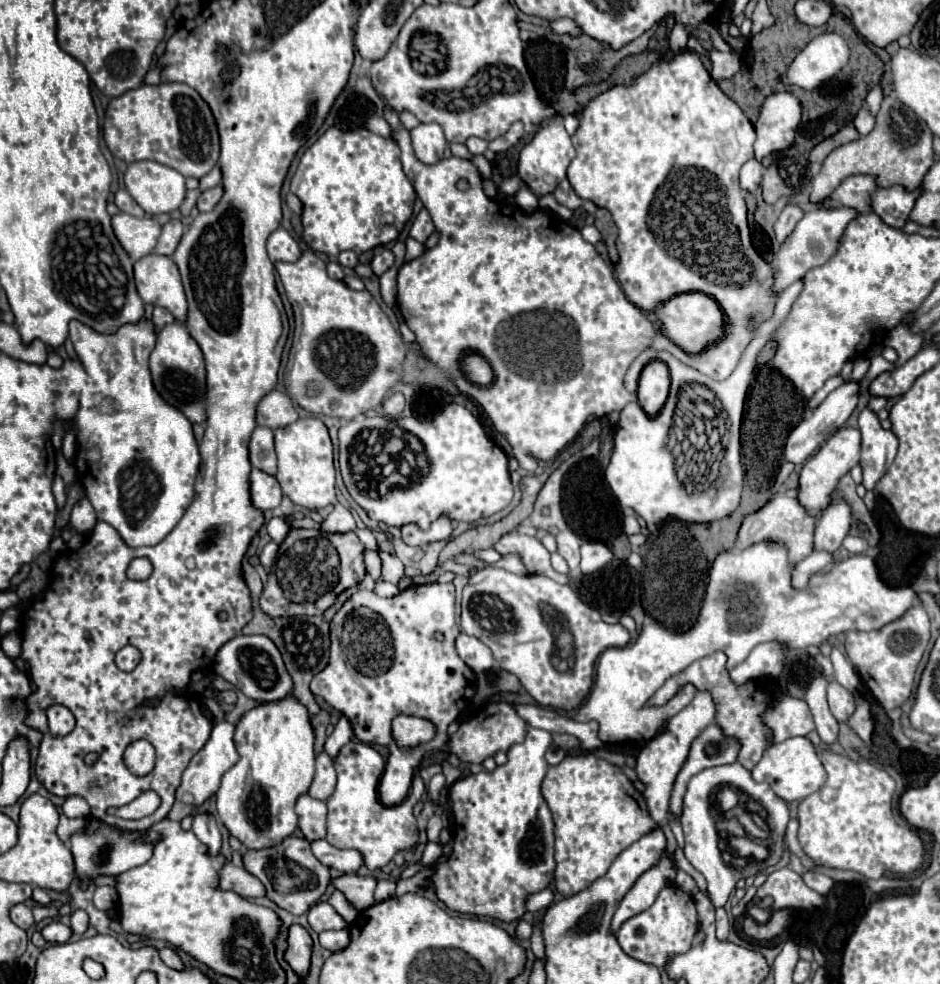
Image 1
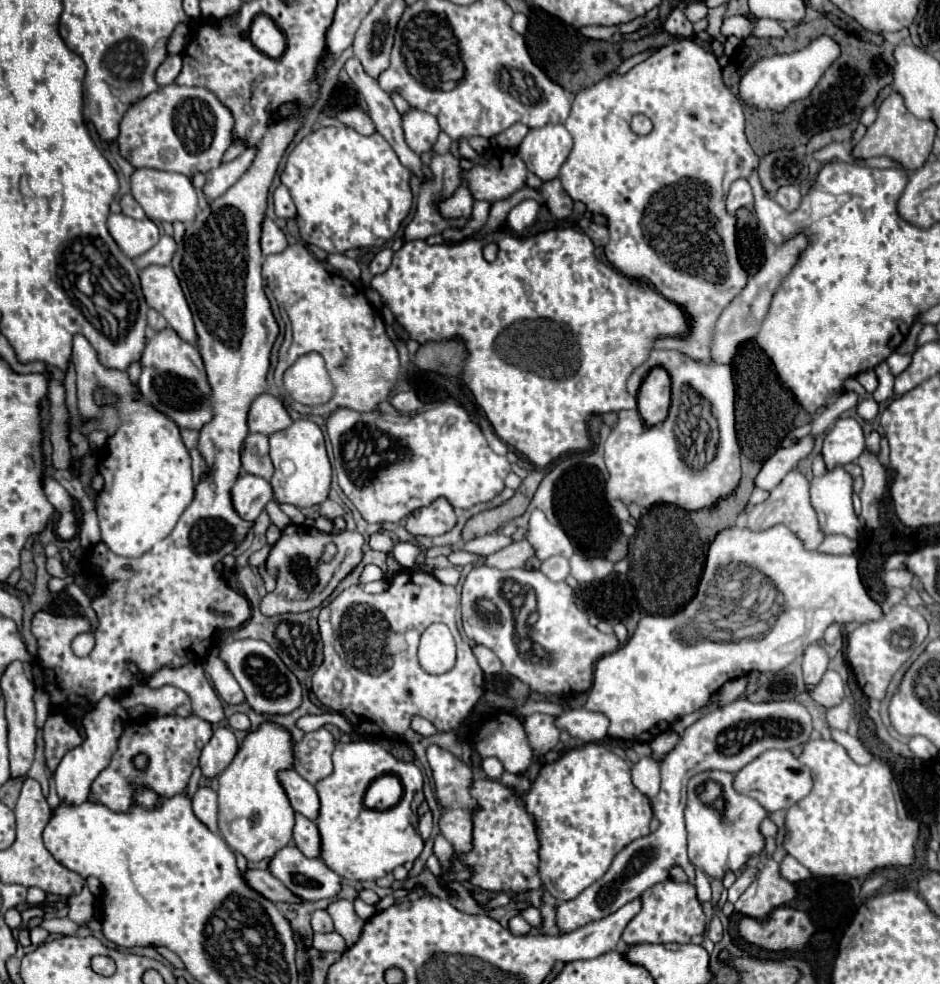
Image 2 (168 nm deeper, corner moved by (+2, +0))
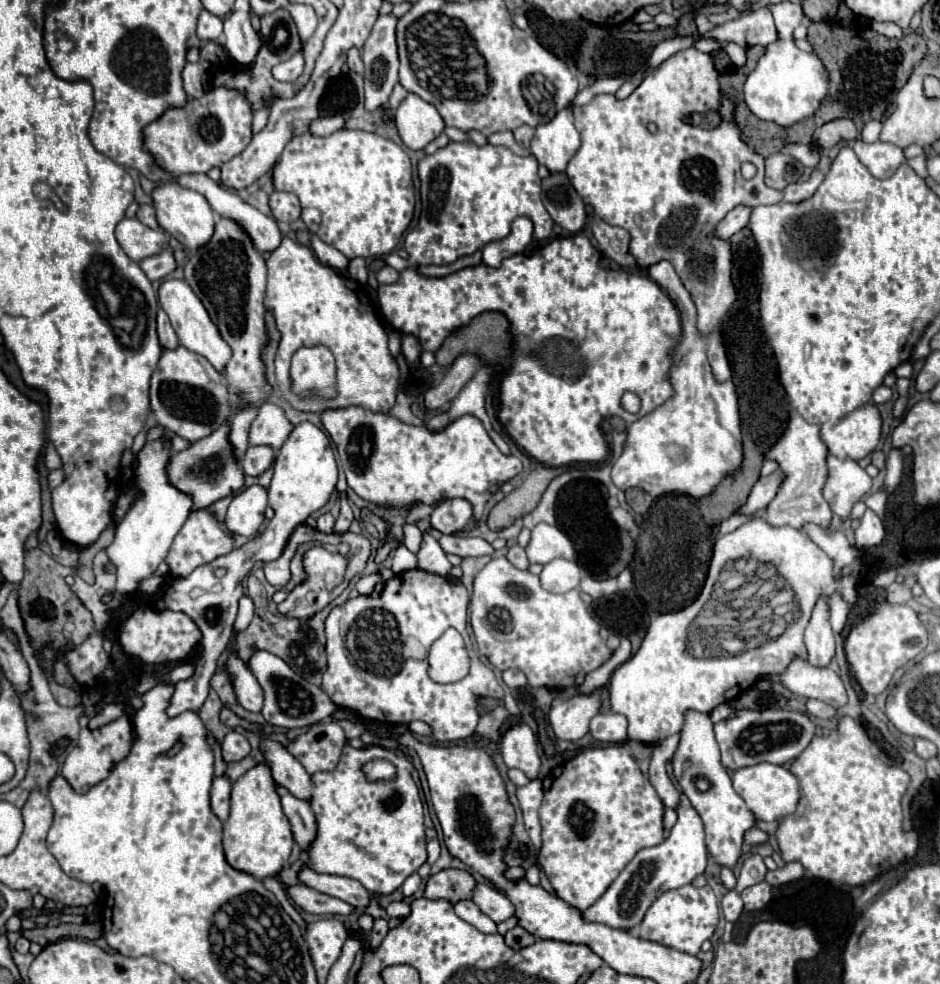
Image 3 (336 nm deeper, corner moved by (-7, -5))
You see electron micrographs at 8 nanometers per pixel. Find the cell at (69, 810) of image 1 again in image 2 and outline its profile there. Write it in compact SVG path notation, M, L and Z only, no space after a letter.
M113 696L101 698L91 710L87 710L83 714L81 726L85 728L85 738L83 738L81 746L71 748L69 752L65 752L65 756L61 758L57 770L53 772L55 784L57 784L57 794L65 804L81 804L81 802L87 800L93 780L99 776L101 770L105 770L109 766L111 756L117 750L117 742L123 734L123 722L127 718L129 718L127 710Z

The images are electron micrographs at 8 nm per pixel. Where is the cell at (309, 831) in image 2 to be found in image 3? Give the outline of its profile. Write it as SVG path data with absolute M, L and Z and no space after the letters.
M278 787L278 793L282 797L282 809L290 819L294 841L304 851L308 851L312 841L316 839L316 819L314 819L314 811L310 803L292 797L284 787Z

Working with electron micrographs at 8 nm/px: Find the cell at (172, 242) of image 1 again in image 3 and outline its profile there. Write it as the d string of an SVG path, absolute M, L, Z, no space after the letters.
M166 247L158 255L142 259L140 267L142 267L142 271L146 271L146 277L150 281L162 281L170 273L174 273L178 265L176 265L176 259L174 259L174 251L170 247Z

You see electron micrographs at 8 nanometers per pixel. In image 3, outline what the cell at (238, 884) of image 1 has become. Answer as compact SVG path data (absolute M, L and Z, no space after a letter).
M290 885L284 889L286 895L306 913L316 913L316 915L350 915L354 911L352 905L334 899L330 895L318 893L306 885Z

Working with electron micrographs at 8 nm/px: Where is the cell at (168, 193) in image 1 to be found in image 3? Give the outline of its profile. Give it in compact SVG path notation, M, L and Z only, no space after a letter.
M166 181L166 183L160 183L160 185L154 187L152 203L154 203L154 209L156 209L158 225L164 231L168 231L172 237L176 237L190 251L198 249L202 243L208 243L210 235L214 233L214 211L206 203L206 197L200 195L198 191L184 189L176 181Z

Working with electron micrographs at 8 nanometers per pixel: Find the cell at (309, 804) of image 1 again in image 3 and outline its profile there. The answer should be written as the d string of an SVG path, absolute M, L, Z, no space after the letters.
M262 741L262 751L266 753L266 763L272 769L272 777L274 781L288 789L294 797L310 801L314 783L310 779L310 775L306 773L306 769L298 763L298 759L294 759L280 743L276 741Z

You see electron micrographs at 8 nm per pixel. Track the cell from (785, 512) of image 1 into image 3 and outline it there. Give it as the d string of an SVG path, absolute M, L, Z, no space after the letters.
M792 413L788 429L784 431L782 439L778 439L778 443L768 451L768 457L778 461L780 469L786 471L786 479L778 495L772 499L772 503L766 509L766 521L772 527L790 525L794 529L802 529L808 523L816 523L822 529L830 529L832 511L826 499L822 497L822 485L828 475L828 467L826 467L828 449L826 443L820 439L820 427L802 421L804 419L800 415Z

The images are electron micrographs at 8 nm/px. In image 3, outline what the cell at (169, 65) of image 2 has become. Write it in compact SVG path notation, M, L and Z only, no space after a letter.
M186 63L184 71L182 71L182 81L184 81L184 91L190 97L202 97L204 95L202 73L204 73L204 67L200 63Z

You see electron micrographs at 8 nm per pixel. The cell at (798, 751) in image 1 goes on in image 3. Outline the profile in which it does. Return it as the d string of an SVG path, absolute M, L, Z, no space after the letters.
M758 763L752 767L744 767L732 773L734 789L736 793L746 801L750 811L758 821L776 821L786 815L792 815L800 801L800 785L796 775L786 769L784 765L772 765L772 763Z

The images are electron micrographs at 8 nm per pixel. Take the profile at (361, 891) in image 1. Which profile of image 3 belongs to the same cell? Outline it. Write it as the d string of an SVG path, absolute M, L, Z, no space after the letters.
M394 901L394 903L390 903L390 905L386 907L386 913L388 913L390 917L406 917L406 915L410 913L410 905L404 903L404 901Z

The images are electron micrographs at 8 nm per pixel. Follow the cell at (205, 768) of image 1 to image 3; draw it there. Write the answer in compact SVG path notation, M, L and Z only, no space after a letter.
M230 731L224 741L222 741L222 759L226 763L234 763L234 761L240 761L244 757L248 757L250 753L250 743L244 735L236 733L236 731Z

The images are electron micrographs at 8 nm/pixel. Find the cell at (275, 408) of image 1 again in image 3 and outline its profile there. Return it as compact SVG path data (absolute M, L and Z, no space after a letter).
M266 401L262 403L256 419L252 421L250 445L268 445L278 451L278 447L282 447L292 429L294 425L288 421L284 409Z

